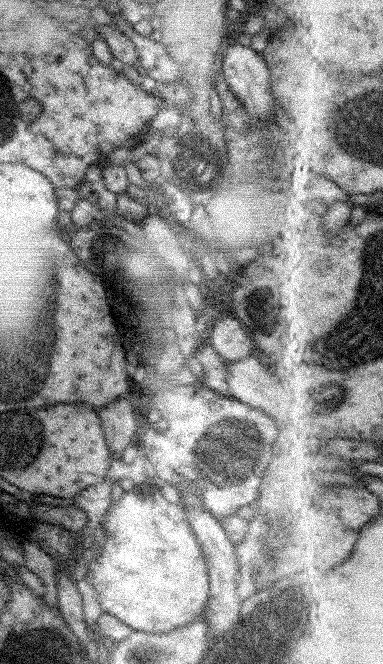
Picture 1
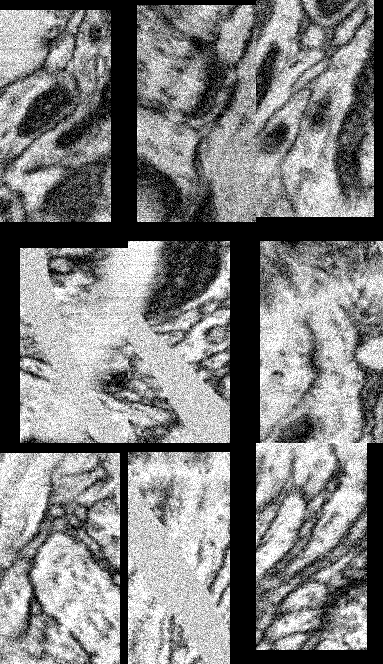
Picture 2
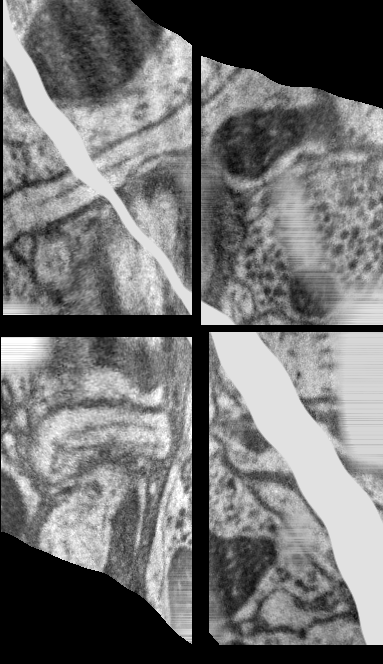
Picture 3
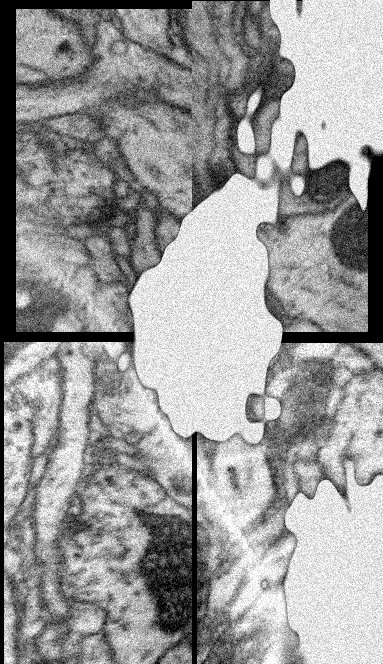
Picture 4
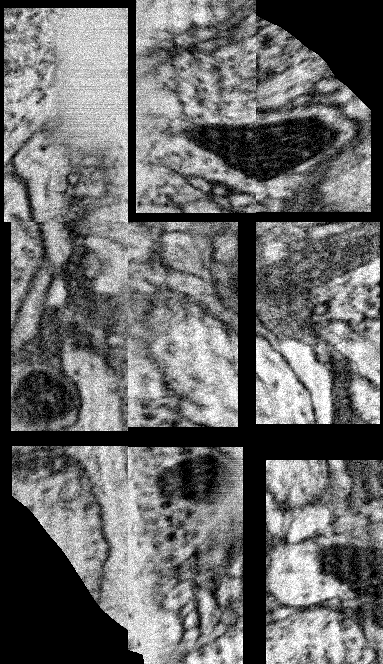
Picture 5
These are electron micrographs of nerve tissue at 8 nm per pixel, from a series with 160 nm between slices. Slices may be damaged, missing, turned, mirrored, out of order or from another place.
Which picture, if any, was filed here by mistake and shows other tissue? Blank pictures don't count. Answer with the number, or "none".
1

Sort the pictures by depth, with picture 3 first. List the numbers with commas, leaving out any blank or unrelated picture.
3, 5, 2, 4

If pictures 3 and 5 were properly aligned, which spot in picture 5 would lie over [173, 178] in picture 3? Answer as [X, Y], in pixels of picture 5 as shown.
[69, 332]

